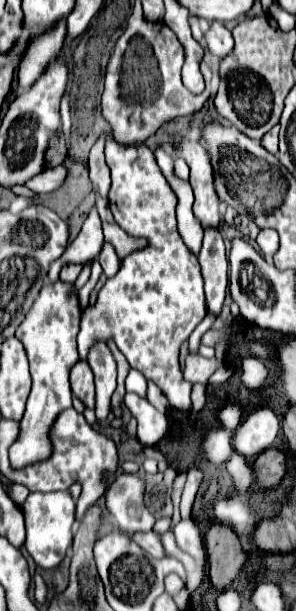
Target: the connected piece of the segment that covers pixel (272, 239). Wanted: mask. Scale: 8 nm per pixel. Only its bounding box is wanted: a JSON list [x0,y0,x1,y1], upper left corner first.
[256,229,280,261]

